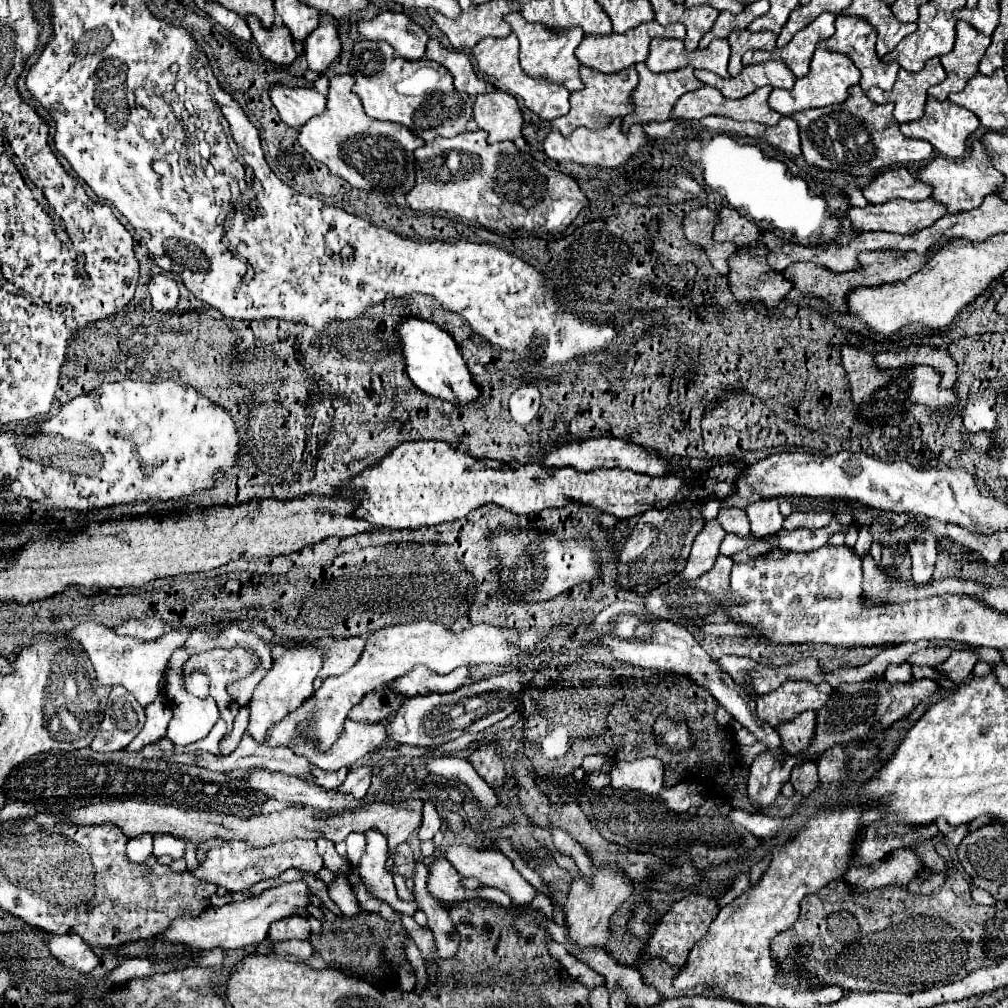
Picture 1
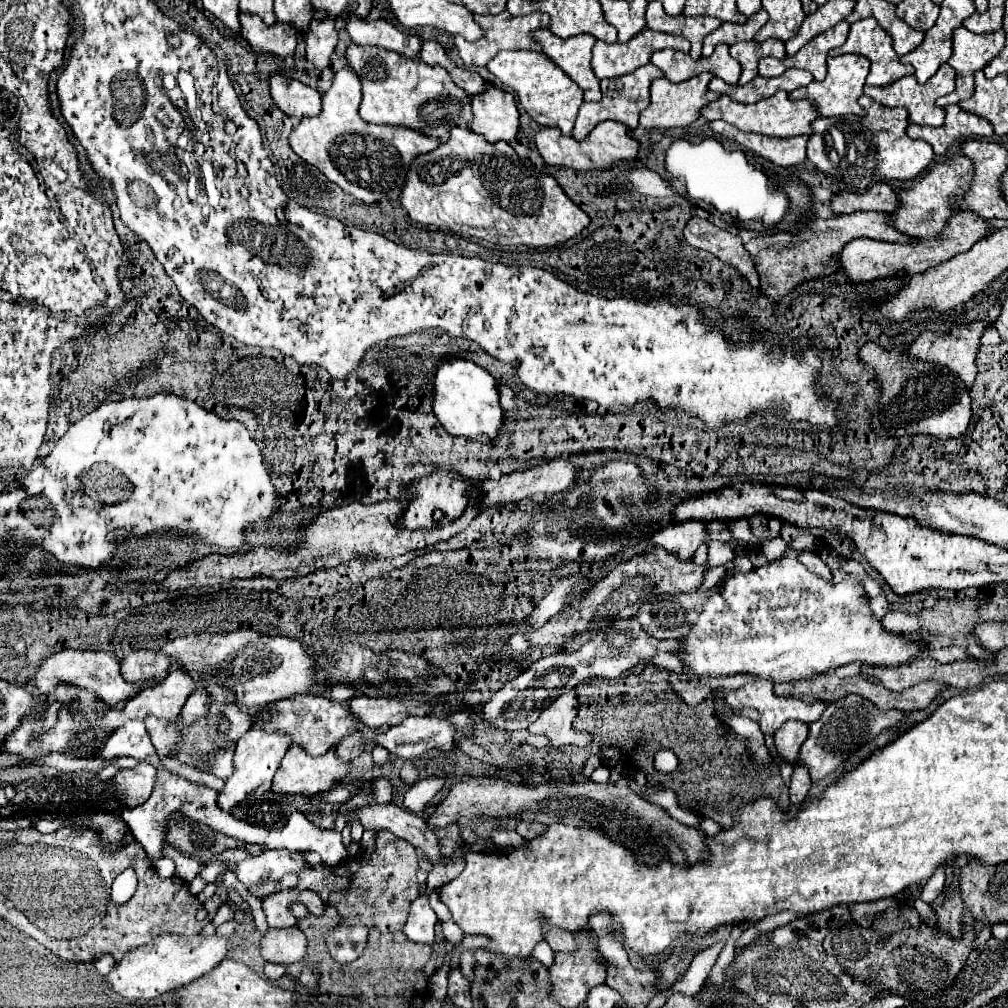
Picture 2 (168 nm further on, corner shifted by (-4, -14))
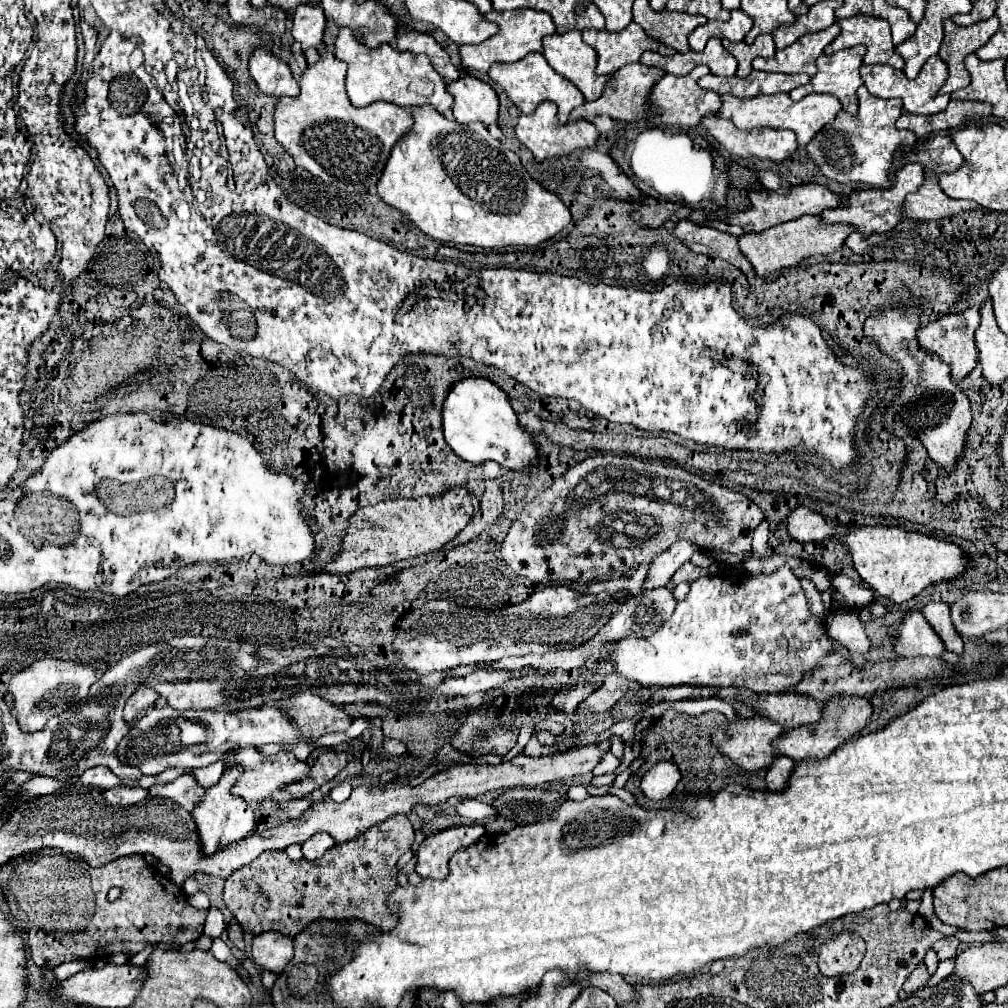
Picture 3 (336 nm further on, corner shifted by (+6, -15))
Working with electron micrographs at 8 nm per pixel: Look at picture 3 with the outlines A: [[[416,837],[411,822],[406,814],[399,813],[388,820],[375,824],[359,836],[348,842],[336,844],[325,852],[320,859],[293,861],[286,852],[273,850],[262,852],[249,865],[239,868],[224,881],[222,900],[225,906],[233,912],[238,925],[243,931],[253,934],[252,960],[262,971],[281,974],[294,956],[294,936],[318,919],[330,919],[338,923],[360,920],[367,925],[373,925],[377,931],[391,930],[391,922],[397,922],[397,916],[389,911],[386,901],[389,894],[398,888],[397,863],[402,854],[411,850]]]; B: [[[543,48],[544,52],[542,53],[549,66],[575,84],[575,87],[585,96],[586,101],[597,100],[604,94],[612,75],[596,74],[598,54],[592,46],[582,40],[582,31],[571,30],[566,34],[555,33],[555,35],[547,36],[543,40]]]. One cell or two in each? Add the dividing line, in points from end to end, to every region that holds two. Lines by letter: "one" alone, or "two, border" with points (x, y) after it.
A: two, border (254, 936), (265, 930), (273, 929), (293, 937)
B: one

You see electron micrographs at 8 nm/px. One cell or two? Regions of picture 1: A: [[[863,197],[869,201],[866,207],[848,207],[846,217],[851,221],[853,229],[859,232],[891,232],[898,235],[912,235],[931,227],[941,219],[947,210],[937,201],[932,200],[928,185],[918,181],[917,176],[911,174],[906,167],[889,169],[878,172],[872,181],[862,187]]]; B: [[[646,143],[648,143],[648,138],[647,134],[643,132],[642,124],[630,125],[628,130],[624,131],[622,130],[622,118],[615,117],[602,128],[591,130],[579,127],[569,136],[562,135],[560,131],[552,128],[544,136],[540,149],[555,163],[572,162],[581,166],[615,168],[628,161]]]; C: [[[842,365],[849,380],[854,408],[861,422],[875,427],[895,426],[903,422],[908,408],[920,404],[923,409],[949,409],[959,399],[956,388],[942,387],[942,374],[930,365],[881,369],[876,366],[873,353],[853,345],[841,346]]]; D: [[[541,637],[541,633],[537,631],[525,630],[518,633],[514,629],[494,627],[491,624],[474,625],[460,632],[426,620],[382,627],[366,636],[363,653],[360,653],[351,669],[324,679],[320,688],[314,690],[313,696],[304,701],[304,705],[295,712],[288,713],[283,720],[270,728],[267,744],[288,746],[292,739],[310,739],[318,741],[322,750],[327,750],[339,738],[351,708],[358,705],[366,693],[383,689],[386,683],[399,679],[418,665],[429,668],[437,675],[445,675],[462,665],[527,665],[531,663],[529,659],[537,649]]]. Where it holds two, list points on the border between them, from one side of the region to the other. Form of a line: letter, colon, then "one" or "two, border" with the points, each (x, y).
A: two, border (929, 196), (920, 200), (892, 198), (884, 202), (870, 204)
B: one
C: one
D: one

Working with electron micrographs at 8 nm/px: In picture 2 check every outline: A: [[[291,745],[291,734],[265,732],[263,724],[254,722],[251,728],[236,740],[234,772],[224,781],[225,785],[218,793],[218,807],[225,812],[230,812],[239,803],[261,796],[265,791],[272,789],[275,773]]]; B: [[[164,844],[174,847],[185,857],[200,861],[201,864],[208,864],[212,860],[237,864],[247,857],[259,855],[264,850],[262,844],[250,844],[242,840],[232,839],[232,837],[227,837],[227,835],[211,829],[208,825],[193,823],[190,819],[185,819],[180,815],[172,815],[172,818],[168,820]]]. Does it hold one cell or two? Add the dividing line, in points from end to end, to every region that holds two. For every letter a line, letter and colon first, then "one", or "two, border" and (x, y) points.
A: one
B: two, border (250, 855), (245, 849), (237, 846), (221, 850), (214, 859)

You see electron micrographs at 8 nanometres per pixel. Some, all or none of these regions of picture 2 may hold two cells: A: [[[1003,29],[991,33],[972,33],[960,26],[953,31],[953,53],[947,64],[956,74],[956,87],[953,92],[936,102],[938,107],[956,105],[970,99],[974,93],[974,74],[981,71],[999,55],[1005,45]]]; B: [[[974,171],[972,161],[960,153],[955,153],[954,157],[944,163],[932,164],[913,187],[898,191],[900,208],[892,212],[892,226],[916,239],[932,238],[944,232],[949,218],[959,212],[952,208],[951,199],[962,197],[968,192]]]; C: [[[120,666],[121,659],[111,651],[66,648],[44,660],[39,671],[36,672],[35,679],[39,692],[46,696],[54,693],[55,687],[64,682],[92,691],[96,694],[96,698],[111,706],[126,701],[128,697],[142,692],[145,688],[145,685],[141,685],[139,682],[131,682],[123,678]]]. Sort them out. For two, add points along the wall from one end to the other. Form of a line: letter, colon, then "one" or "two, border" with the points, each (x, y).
A: one
B: one
C: one

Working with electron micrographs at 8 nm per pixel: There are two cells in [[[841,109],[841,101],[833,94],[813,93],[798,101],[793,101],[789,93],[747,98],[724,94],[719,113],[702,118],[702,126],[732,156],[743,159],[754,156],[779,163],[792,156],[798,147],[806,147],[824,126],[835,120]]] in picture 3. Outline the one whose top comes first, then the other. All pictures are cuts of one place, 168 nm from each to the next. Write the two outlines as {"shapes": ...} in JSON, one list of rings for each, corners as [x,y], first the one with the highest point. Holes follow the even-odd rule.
{"shapes":[[[[789,93],[757,95],[747,98],[724,94],[719,115],[727,120],[732,120],[733,125],[739,130],[751,130],[752,128],[788,129],[795,132],[798,147],[806,147],[806,144],[809,144],[824,126],[835,120],[835,116],[841,109],[841,101],[833,94],[813,93],[798,101],[793,101],[789,97]]],[[[719,113],[702,118],[702,126],[706,128],[706,131],[714,140],[717,140],[722,149],[728,150],[728,153],[732,156],[740,156],[743,159],[754,156],[779,163],[792,156],[793,152],[798,149],[796,134],[788,129],[752,128],[751,130],[739,130],[733,125],[732,120],[723,118]]]]}

